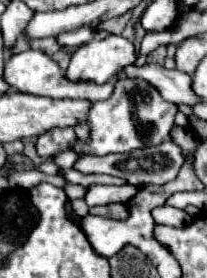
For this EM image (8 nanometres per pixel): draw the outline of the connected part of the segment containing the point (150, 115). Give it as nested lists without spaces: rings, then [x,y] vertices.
[[[119,78],[115,80],[115,90],[111,98],[95,102],[89,110],[89,130],[91,142],[77,140],[75,150],[105,156],[111,152],[129,152],[135,148],[159,146],[171,138],[171,130],[175,126],[175,114],[179,108],[171,102],[165,102],[149,82],[139,82],[135,78]]]

